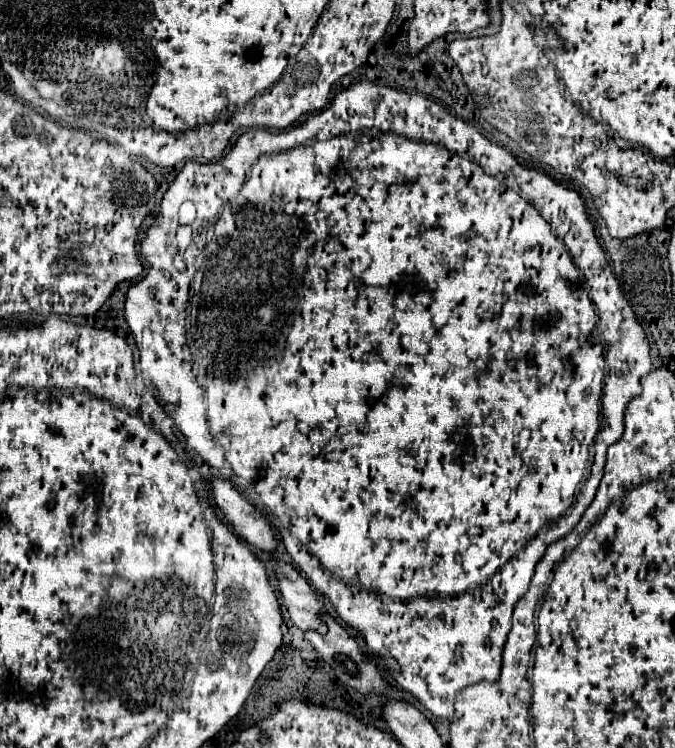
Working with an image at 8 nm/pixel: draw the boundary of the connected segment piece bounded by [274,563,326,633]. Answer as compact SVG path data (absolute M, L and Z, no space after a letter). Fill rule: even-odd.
M276 563L274 575L292 621L302 631L312 627L320 633L326 633L326 627L318 621L318 613L324 613L324 605L318 595L314 595L308 581L298 573L298 569L292 563Z

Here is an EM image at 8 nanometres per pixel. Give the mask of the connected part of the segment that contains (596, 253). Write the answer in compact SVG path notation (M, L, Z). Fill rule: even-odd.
M356 83L352 87L348 87L346 91L342 91L334 103L312 115L308 121L304 121L302 125L294 127L294 129L288 129L288 131L280 131L280 133L268 133L264 129L250 129L246 133L242 133L236 143L232 145L232 149L220 157L218 161L212 161L212 163L198 163L198 161L186 161L186 165L180 169L180 173L176 175L176 179L170 183L168 187L168 193L164 195L164 201L162 201L162 211L158 217L154 217L154 223L148 227L146 231L146 237L142 239L140 243L140 251L142 251L142 257L144 257L144 263L148 265L148 273L140 279L136 279L128 293L126 293L126 303L124 303L124 317L126 317L126 323L134 335L134 341L136 341L136 347L140 351L140 369L142 369L142 375L144 379L152 381L152 385L158 389L158 397L162 399L164 407L166 407L166 413L172 417L174 425L184 433L186 441L190 447L194 447L194 451L206 461L210 463L212 467L216 467L218 471L222 472L220 475L224 479L234 479L236 477L236 482L234 482L234 487L242 493L244 497L255 507L261 508L260 511L264 511L265 514L262 514L278 531L280 531L280 537L282 537L282 543L286 547L286 551L290 553L292 561L296 563L296 567L306 575L306 579L312 583L312 587L316 591L320 591L322 595L326 595L330 599L330 603L334 605L336 613L350 625L354 627L366 641L366 647L368 647L368 653L380 661L380 663L386 663L386 659L390 657L390 675L392 679L402 687L406 689L408 693L412 693L428 711L432 711L436 717L442 717L442 719L450 719L454 717L454 697L466 689L466 685L474 685L478 681L498 681L498 675L502 671L502 649L504 649L504 643L506 643L506 635L510 631L510 625L512 625L512 609L514 605L518 603L518 599L528 591L530 587L530 581L534 577L534 567L536 563L542 559L546 547L562 537L566 537L568 533L574 531L574 527L578 525L582 513L588 509L588 505L592 503L594 495L596 495L596 489L600 485L600 479L604 475L604 465L606 465L606 451L610 445L614 445L616 441L620 441L622 433L624 433L624 411L626 411L626 405L638 397L638 393L642 393L642 385L640 385L640 379L652 371L652 361L650 361L650 349L648 349L648 339L640 327L640 323L636 321L628 301L624 299L620 287L618 287L618 281L606 261L606 255L602 251L602 247L598 245L596 241L596 235L594 235L594 227L584 211L584 205L582 205L582 199L576 191L568 189L568 187L562 187L558 185L556 181L552 181L546 173L542 171L536 171L536 169L526 169L526 167L520 167L518 161L502 147L498 147L497 144L489 141L478 131L474 129L472 125L452 117L440 103L420 95L420 93L408 93L408 91L398 91L398 89L392 89L392 87L384 87L384 85L376 85L376 83ZM376 127L382 135L366 135L362 131L366 129L372 129ZM496 177L508 177L510 183L514 183L514 189L504 185L502 181L498 181ZM182 201L192 201L198 209L198 215L196 215L196 221L194 221L194 233L192 233L192 243L190 247L186 249L186 273L178 273L170 261L170 267L166 267L164 261L158 261L158 247L172 247L172 231L176 231L178 223L176 223L176 217L178 217L178 207ZM574 265L580 269L582 275L586 275L586 281L588 281L588 287L590 291L586 293L586 289L582 287L582 281L580 281L580 273L578 269L574 269ZM194 277L194 283L200 281L212 281L212 293L189 293L190 285ZM597 327L600 327L602 330L602 343L606 347L606 359L604 359L604 347L600 343L600 333L598 333ZM600 397L602 397L602 429L600 427L600 421L598 421L598 413L600 413ZM588 447L590 447L590 459L592 459L592 475L588 477L588 481L584 483L584 487L580 489L580 495L578 495L578 501L574 505L574 509L570 509L570 505L574 503L574 495L576 495L576 489L578 489L578 483L582 481L584 473L586 473L586 467L588 467ZM438 553L452 553L452 557L446 557L446 559L440 559Z

